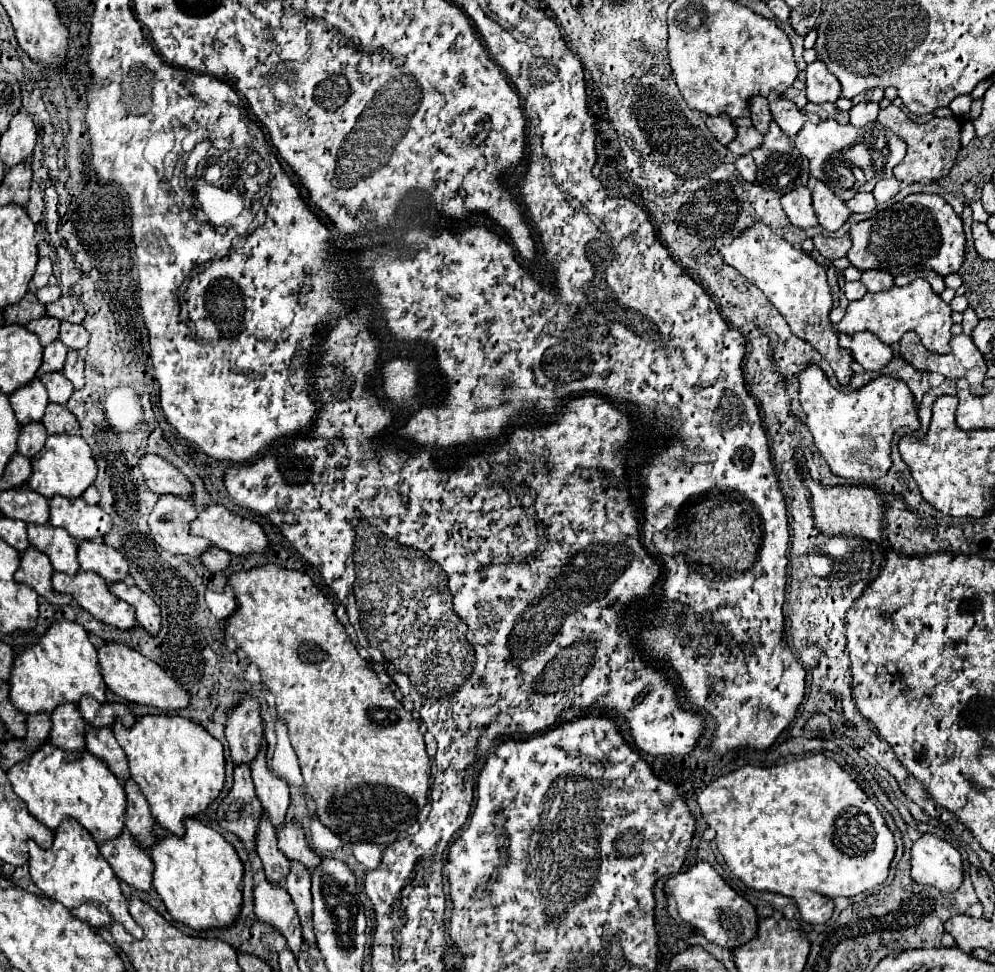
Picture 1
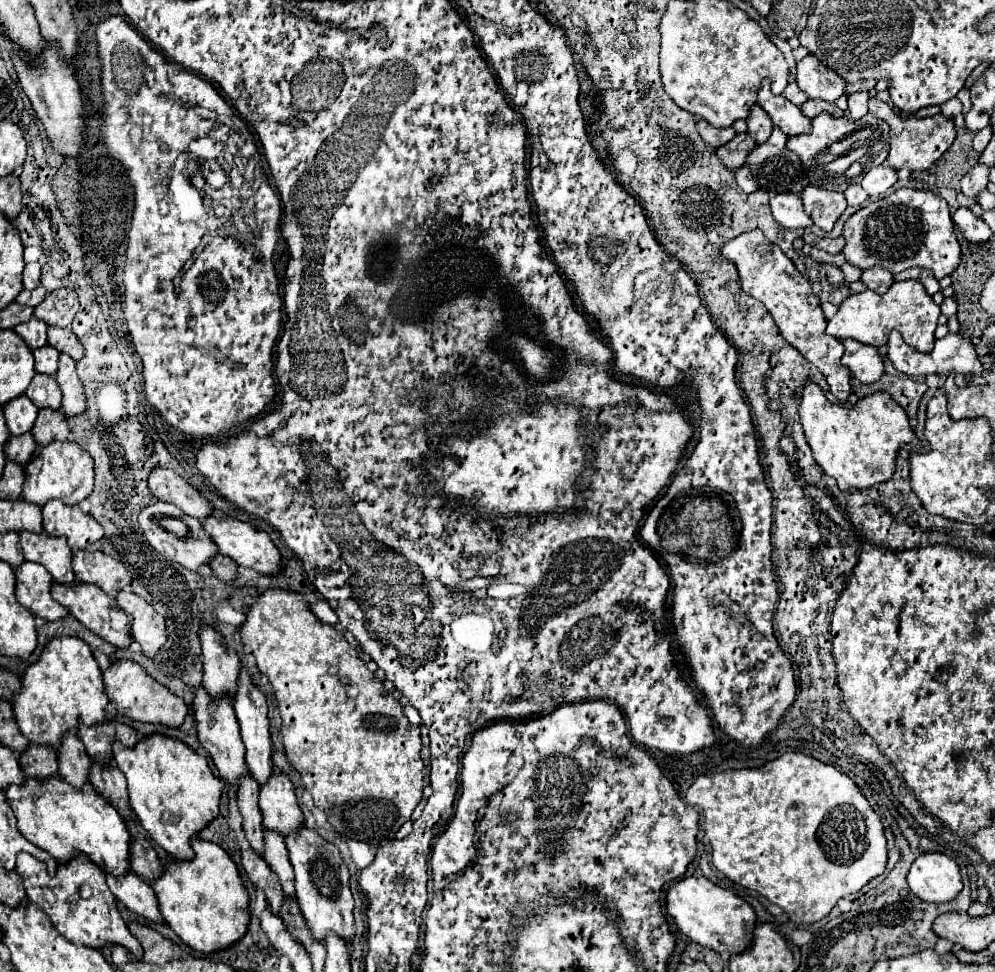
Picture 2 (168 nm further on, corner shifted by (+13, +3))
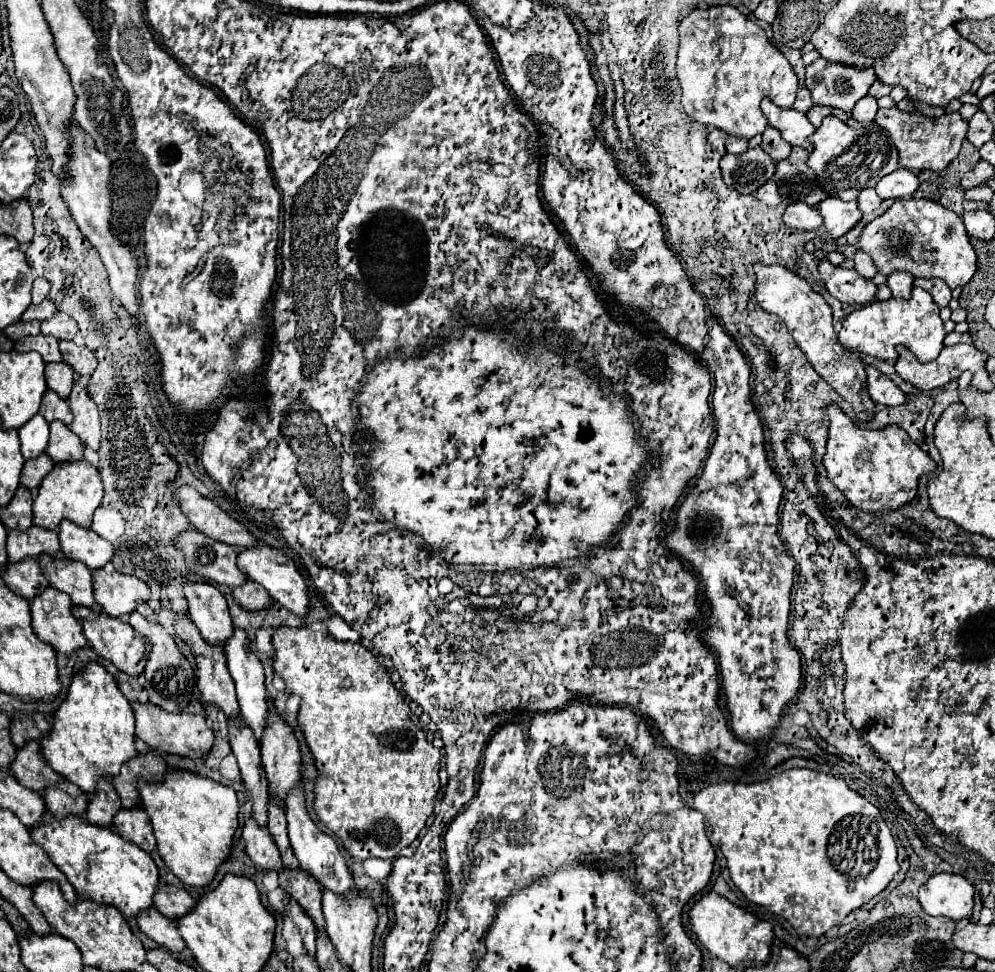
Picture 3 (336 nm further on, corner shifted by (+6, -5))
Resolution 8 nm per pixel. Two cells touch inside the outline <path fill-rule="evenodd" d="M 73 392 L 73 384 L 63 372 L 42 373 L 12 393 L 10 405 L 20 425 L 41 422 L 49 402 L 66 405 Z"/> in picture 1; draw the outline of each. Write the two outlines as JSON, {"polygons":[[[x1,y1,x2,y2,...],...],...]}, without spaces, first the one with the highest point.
{"polygons":[[[47,372,39,375,48,392,48,401,66,405,74,392,73,384,67,380,63,372]],[[39,375,10,395,10,405,20,425,41,422,49,402,47,389]]]}

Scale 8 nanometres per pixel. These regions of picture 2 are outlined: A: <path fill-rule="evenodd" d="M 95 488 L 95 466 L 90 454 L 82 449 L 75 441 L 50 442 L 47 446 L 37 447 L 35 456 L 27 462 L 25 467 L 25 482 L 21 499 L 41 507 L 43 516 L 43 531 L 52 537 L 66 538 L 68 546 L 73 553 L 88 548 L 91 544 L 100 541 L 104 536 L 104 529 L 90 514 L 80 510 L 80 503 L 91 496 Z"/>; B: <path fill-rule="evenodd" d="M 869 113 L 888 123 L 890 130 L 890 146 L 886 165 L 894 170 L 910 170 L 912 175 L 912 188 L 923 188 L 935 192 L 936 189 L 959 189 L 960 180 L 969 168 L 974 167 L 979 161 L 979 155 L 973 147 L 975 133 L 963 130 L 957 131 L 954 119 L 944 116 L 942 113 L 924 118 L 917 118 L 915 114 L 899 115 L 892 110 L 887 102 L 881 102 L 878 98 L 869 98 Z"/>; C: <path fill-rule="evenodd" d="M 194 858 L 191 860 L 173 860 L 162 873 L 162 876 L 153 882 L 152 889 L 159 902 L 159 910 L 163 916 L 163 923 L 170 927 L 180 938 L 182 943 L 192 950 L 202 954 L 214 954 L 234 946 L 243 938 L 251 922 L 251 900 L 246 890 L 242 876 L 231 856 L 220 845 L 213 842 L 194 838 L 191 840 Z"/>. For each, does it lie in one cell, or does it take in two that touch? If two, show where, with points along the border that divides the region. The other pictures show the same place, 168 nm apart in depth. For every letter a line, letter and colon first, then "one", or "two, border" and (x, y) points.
A: two, border (78, 505), (68, 505), (58, 499), (50, 499), (41, 507)
B: two, border (958, 132), (951, 145), (928, 169), (913, 172)
C: one

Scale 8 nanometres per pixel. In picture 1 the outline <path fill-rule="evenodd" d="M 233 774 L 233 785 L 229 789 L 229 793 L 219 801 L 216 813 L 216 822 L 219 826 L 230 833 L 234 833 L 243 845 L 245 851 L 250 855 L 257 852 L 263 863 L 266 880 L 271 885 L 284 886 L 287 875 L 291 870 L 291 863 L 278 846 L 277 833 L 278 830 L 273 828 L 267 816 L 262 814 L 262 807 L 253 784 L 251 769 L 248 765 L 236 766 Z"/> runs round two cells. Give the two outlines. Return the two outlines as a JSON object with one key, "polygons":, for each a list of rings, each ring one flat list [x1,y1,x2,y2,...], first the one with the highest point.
{"polygons":[[[241,765,234,768,233,785,229,793,219,801,216,822,226,831,234,833,250,856,256,852,262,807,255,794,250,766]],[[262,814,256,839,256,854,263,863,266,880,271,885,284,886,292,861,281,853,277,833,278,830,273,828,267,816]]]}

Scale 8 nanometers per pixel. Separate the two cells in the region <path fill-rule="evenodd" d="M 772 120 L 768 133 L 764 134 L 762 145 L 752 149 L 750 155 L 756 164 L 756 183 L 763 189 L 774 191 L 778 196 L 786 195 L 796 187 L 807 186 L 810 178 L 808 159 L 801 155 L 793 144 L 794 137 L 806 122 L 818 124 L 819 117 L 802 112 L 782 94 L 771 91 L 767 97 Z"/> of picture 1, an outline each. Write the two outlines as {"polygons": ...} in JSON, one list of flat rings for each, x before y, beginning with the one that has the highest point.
{"polygons":[[[776,91,769,92,767,102,769,110,771,110,772,120,792,140,804,123,818,124,820,122,817,115,802,112,792,101]],[[773,120,770,121,768,133,764,134,762,145,752,149,750,155,756,164,756,183,763,189,782,196,796,187,807,186,810,178,808,159,799,153,793,140,785,135]]]}

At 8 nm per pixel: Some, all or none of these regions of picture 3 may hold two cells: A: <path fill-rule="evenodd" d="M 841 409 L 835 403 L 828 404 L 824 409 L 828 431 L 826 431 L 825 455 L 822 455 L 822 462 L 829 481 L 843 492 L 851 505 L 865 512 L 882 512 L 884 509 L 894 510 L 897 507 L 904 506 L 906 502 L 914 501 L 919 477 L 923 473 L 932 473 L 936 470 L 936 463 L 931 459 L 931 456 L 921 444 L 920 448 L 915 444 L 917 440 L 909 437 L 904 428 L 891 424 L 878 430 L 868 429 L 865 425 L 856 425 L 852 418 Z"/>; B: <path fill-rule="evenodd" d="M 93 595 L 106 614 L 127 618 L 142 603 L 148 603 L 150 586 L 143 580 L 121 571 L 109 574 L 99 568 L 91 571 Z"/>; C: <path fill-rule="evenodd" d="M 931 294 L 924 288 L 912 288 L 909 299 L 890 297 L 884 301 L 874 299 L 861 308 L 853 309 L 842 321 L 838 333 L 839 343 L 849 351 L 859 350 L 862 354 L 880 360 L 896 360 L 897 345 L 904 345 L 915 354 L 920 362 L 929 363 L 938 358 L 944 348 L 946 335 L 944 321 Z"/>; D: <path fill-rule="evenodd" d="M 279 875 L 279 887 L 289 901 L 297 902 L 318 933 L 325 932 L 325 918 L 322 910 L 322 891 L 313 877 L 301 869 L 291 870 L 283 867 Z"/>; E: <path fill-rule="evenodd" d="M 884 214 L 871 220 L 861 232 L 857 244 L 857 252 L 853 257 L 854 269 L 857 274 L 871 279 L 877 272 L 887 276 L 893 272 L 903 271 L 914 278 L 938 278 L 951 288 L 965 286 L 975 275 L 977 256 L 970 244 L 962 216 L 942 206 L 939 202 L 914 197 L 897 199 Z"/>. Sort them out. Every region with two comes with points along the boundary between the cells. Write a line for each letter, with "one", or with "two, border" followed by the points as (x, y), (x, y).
A: one
B: one
C: one
D: one
E: two, border (858, 249), (862, 249), (867, 254), (877, 271)

